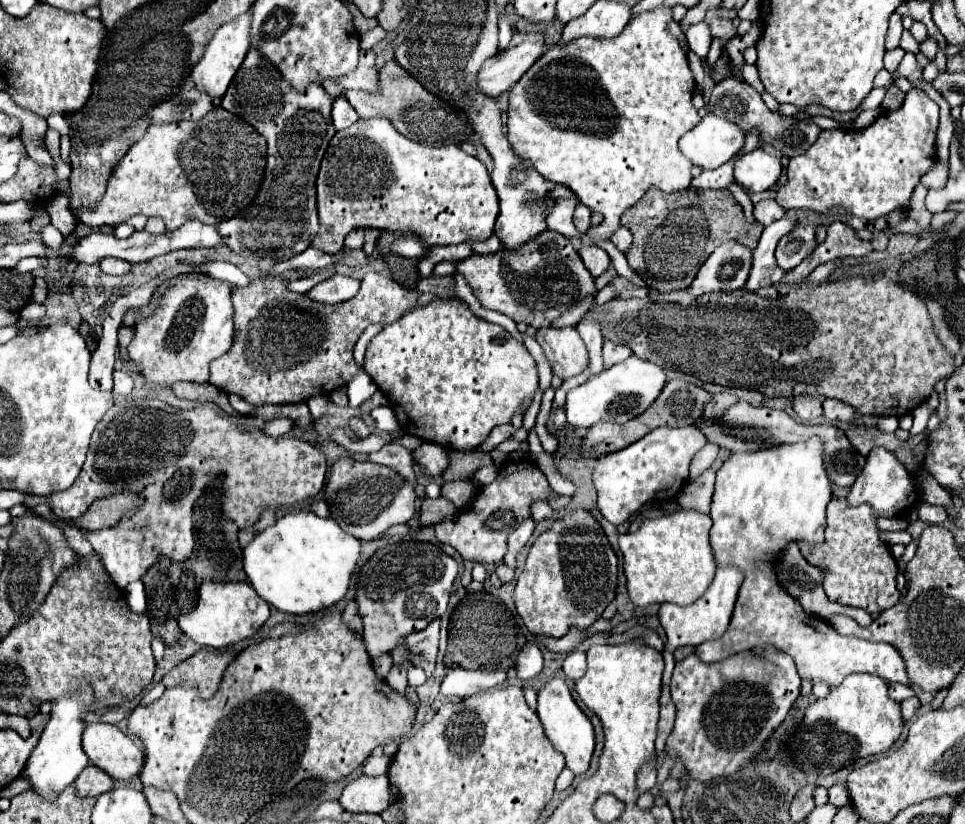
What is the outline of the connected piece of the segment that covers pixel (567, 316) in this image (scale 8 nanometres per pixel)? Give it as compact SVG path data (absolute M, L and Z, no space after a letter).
M591 295L590 297L586 297L582 303L578 303L576 307L573 307L554 321L551 327L563 328L567 326L575 326L585 316L592 304L592 301L594 301L595 296L596 295Z

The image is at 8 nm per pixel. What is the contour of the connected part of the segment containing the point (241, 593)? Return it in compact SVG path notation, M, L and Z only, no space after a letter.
M206 579L200 587L200 601L194 611L178 615L178 627L182 633L192 639L198 645L204 647L214 647L214 649L224 649L230 647L246 637L252 637L270 617L270 607L268 603L258 597L258 593L252 589L250 583L220 583Z

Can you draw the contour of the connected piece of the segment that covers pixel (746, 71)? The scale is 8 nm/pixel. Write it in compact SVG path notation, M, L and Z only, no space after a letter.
M742 65L742 75L744 75L744 81L748 81L758 93L764 93L764 85L758 77L758 69L754 65Z

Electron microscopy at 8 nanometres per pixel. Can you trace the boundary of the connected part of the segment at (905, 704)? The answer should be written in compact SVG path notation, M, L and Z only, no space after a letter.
M910 697L910 699L904 699L904 701L900 703L900 709L902 709L902 717L904 717L904 721L912 719L912 717L916 715L918 707L920 707L920 701L918 701L918 697Z

